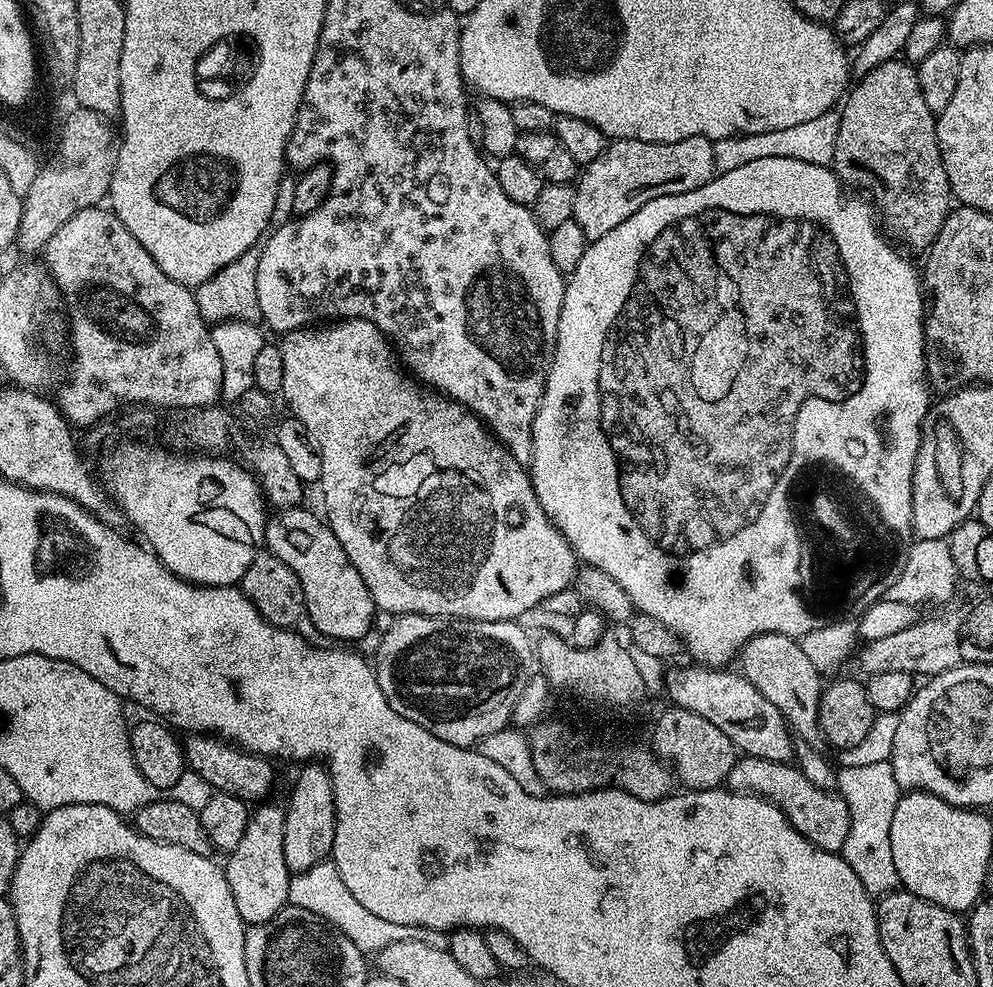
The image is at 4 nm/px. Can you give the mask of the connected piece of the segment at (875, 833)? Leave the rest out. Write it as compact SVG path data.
M882 761L854 767L841 767L837 771L838 794L848 804L851 816L850 834L843 843L841 856L858 875L868 893L881 896L893 891L900 878L890 845L890 826L902 790L894 777L891 761Z

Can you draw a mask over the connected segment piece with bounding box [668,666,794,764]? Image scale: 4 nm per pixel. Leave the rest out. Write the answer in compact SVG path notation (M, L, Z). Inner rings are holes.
M691 666L676 668L668 676L668 696L677 708L702 714L706 722L711 722L730 738L737 753L770 762L789 763L793 759L793 737L782 718L778 706L770 698L762 698L755 686L739 671L725 670L723 667Z

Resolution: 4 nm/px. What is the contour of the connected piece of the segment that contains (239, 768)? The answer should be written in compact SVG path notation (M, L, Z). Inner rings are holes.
M192 734L183 741L187 767L198 773L217 792L225 792L245 802L264 802L276 784L273 761L254 752L246 752L235 744L211 734Z

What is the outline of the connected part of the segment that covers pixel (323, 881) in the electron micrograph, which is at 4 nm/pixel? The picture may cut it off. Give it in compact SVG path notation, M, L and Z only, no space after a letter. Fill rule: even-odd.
M331 862L310 866L310 870L295 873L288 887L288 904L310 910L310 914L318 914L318 918L342 930L342 934L346 934L346 938L350 938L350 942L354 942L358 950L365 954L381 952L383 948L390 946L390 942L403 940L421 940L426 942L426 946L435 946L437 950L448 950L450 946L448 932L439 932L433 928L398 926L394 922L386 922L386 918L378 918L378 914L373 914L371 910L366 910L366 906L362 906L362 902L358 902L358 898L350 894L346 882L342 882L342 874L338 874L336 865Z

